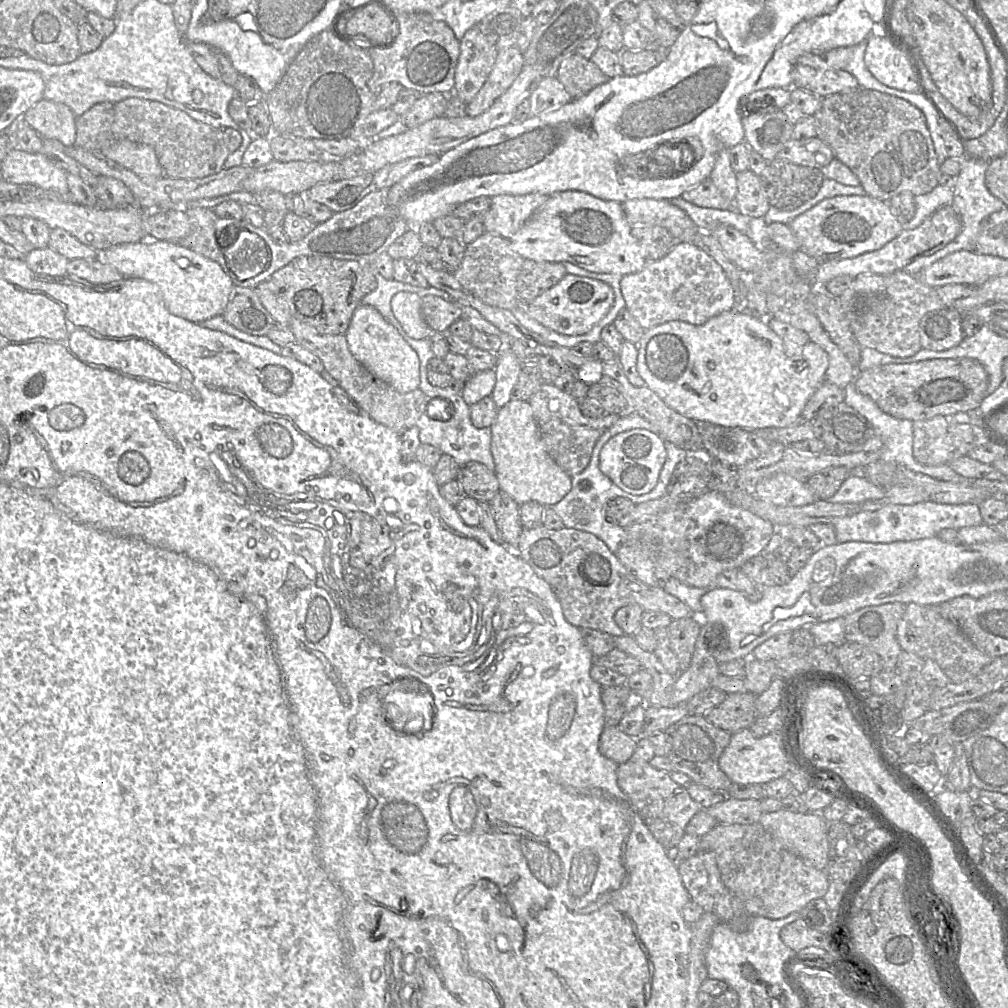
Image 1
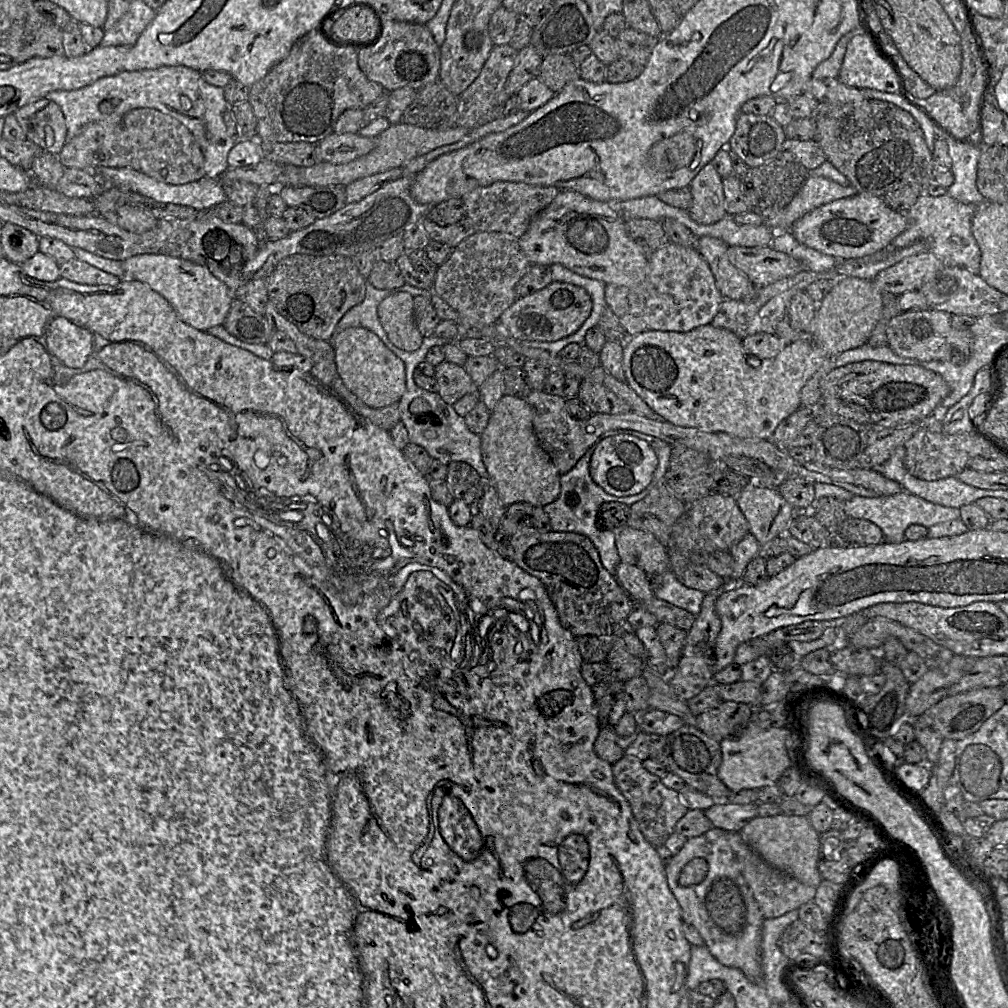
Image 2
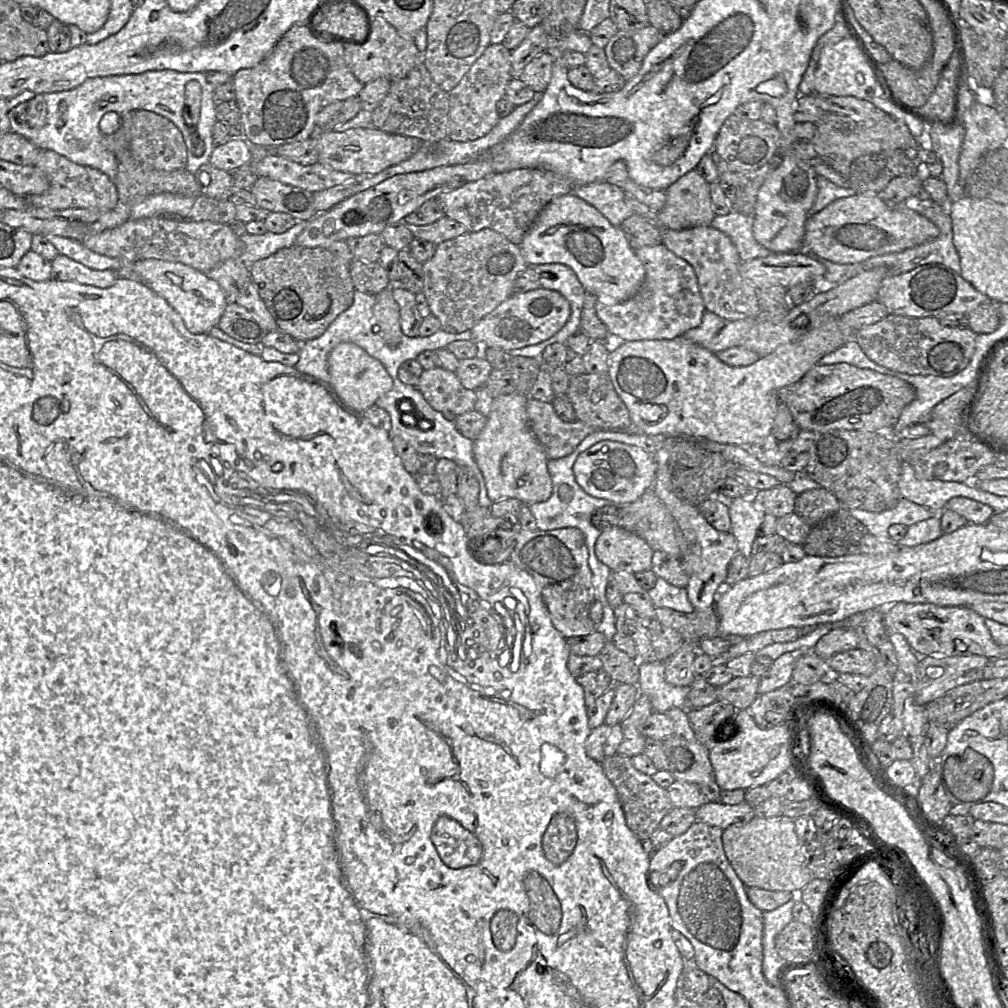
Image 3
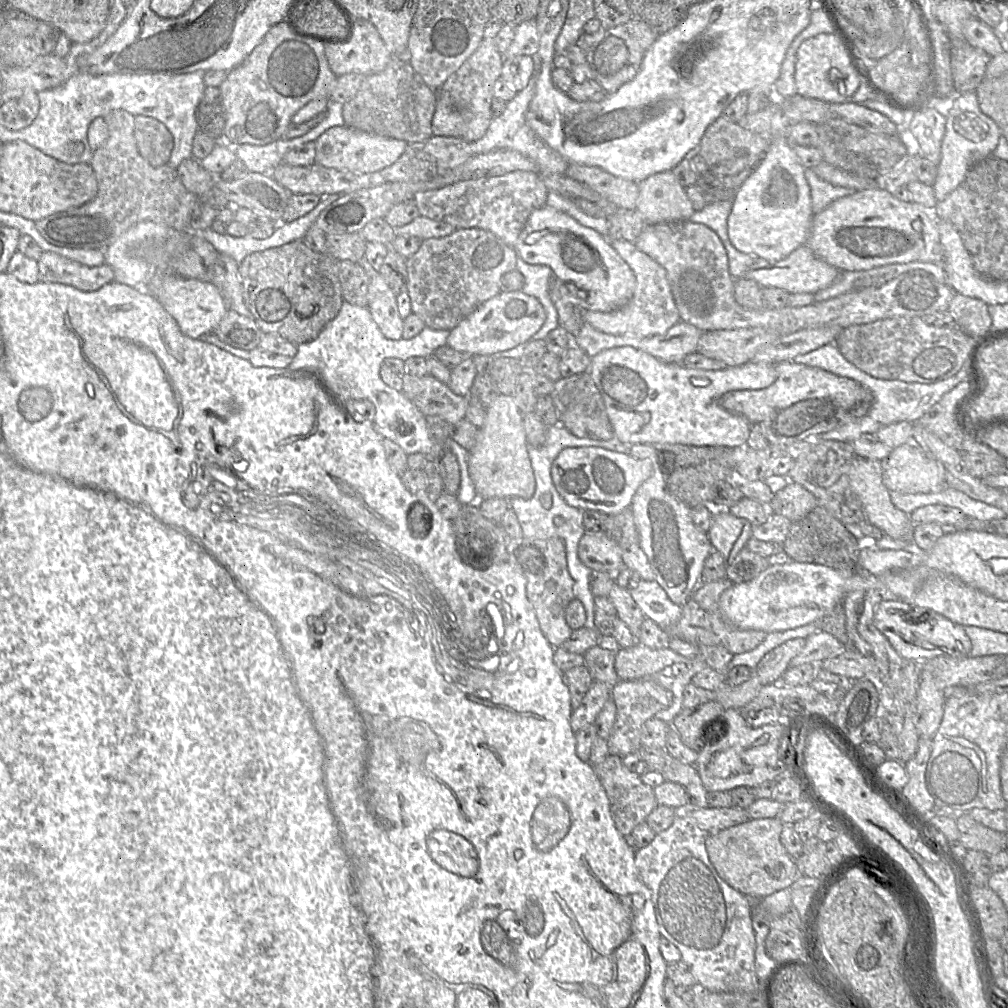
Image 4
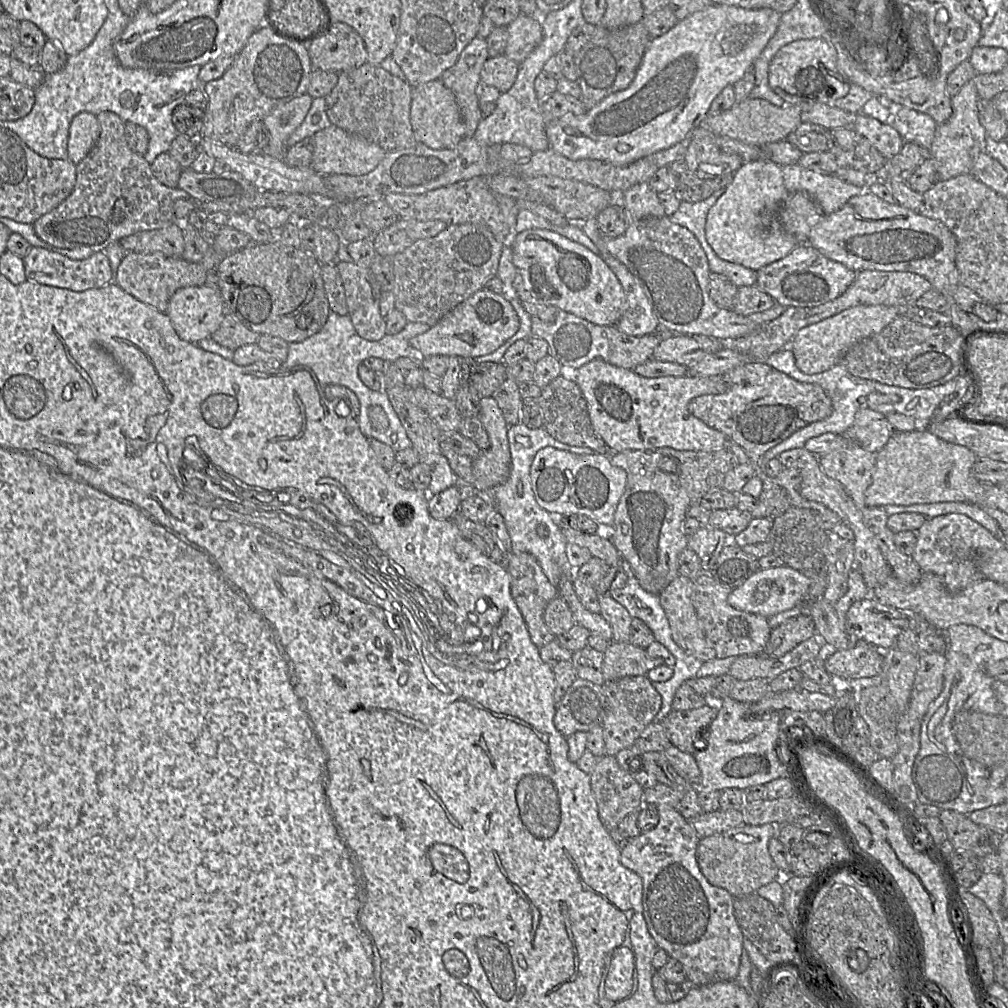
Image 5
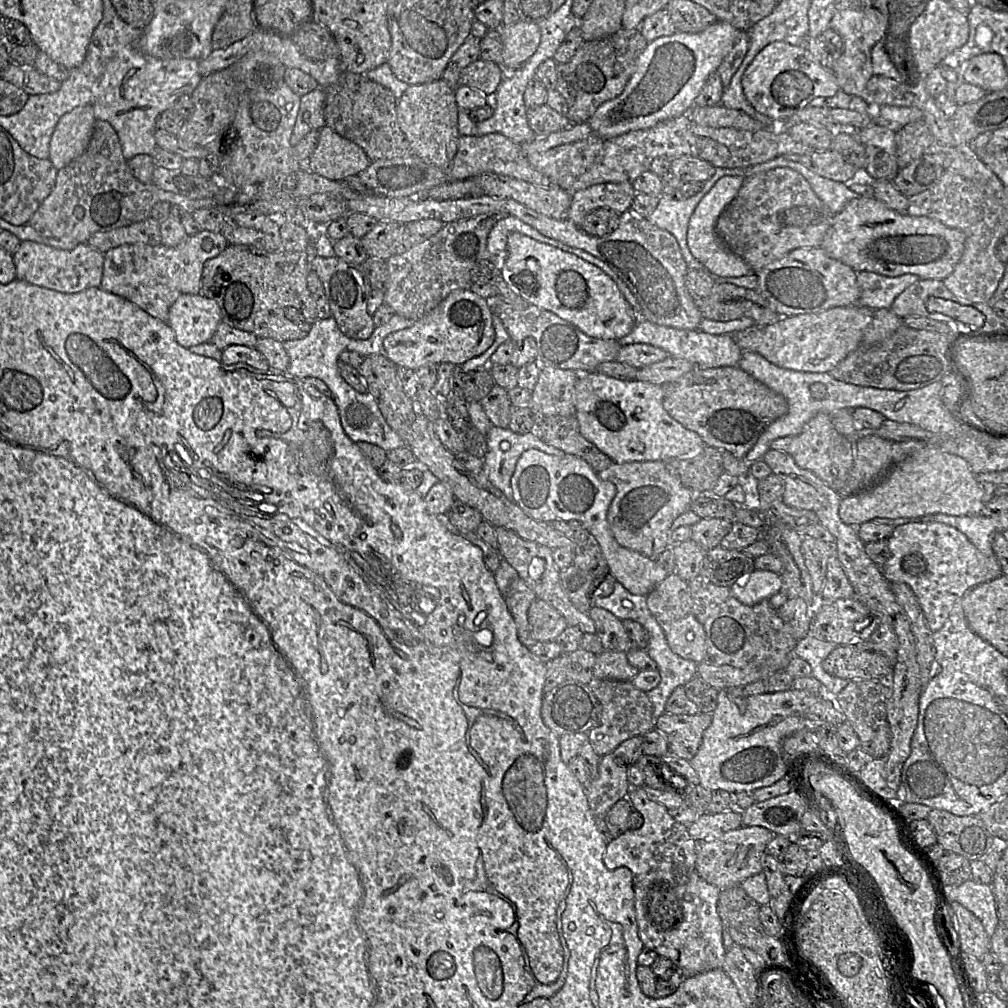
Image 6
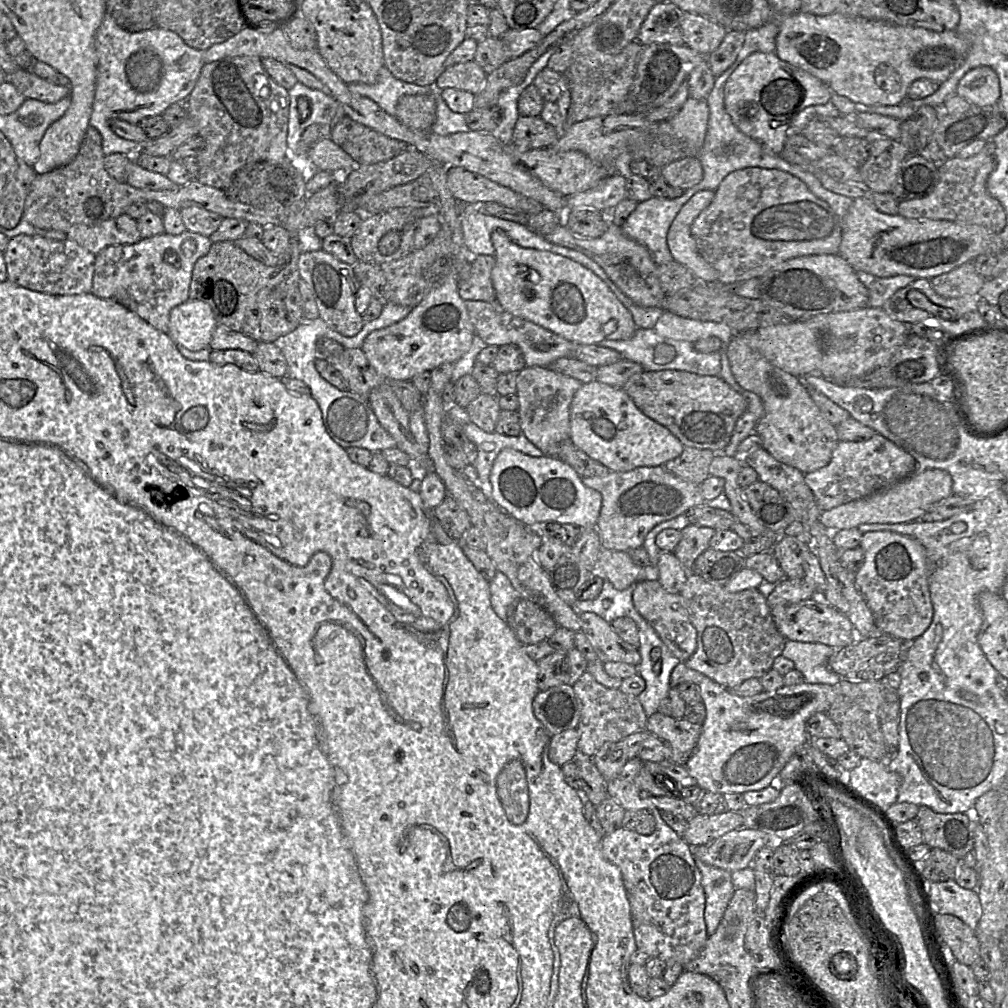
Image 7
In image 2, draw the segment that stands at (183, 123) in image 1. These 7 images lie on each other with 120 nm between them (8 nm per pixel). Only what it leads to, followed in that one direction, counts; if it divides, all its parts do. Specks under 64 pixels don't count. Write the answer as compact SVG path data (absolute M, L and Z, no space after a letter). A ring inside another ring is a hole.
M136 108L122 117L87 123L64 144L57 158L65 168L128 167L174 185L205 177L204 155L190 130L153 108Z

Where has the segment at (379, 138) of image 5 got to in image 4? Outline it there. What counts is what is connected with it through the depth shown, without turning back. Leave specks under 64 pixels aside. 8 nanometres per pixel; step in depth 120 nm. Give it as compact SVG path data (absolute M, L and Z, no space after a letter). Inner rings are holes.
M394 59L381 72L366 75L355 96L342 105L344 125L408 144L425 141L433 136L431 123L438 91L428 87L407 61Z

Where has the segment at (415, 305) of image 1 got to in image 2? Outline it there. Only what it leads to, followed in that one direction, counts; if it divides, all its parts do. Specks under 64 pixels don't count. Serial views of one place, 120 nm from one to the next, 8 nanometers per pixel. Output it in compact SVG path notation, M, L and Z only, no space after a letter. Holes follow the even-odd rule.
M396 291L378 305L377 314L390 342L405 351L420 347L424 336L418 330L413 311L414 296Z

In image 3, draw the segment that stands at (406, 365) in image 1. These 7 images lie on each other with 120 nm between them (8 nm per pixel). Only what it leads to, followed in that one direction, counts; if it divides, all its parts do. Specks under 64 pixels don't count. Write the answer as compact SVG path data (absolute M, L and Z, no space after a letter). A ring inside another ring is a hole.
M352 342L337 344L328 354L328 372L332 391L344 407L364 412L390 391L393 379L383 364L370 356L364 349Z

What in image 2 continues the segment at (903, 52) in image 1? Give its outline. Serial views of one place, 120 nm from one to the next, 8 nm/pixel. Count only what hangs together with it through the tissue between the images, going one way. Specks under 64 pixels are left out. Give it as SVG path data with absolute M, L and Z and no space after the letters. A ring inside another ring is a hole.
M869 25L861 34L853 36L847 44L843 62L837 76L845 85L870 88L889 93L901 93L902 85L895 61L888 56L869 33Z

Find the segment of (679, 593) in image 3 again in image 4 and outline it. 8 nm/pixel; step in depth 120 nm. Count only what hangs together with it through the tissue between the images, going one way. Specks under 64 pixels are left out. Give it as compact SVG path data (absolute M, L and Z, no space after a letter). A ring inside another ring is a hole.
M642 579L637 587L629 592L645 617L664 631L668 632L680 620L682 607L673 603L656 581Z

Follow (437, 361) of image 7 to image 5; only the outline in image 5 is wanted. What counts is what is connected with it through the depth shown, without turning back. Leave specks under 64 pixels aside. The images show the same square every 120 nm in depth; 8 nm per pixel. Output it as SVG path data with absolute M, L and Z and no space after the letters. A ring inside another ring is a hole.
M484 290L457 305L423 334L410 340L420 359L433 355L475 359L491 354L514 336L520 321L511 303L502 295Z

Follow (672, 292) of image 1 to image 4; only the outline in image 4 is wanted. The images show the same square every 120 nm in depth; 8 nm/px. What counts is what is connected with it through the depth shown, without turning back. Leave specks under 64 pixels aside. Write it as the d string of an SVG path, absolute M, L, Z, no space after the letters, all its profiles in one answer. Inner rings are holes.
M608 230L607 239L610 241L611 245L616 250L616 252L620 255L620 257L632 269L632 271L633 271L633 273L635 275L635 278L636 278L636 288L635 288L635 291L634 291L632 299L625 306L623 306L621 308L618 308L618 309L613 310L611 312L583 311L584 323L588 323L592 327L594 327L594 328L596 328L596 329L598 329L598 330L600 330L600 331L602 331L604 333L611 334L611 335L627 335L627 336L636 336L636 337L652 337L652 336L656 336L656 335L663 335L663 334L665 334L671 327L675 326L677 323L680 322L679 312L677 310L677 307L675 305L675 301L674 301L672 293L671 293L671 289L670 289L670 285L669 285L669 282L668 282L666 270L660 264L658 264L654 259L652 259L649 255L647 255L646 253L640 251L634 245L634 243L628 242L628 241L624 241L624 240L612 239L609 236L609 230Z

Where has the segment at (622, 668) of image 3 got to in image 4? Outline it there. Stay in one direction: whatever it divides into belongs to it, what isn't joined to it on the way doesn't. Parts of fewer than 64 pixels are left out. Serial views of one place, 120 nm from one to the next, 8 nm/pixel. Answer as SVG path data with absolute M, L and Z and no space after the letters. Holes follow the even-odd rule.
M600 648L588 649L584 654L584 666L589 670L594 682L602 682L609 687L620 681L614 667L616 652Z

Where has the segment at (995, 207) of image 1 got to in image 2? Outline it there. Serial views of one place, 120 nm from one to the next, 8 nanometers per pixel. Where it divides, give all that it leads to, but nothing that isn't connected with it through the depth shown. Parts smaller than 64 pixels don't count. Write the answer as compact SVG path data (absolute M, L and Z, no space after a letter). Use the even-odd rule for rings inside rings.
M949 137L947 141L954 181L946 194L963 204L982 204L986 200L977 189L976 178L978 161L985 146L953 137Z

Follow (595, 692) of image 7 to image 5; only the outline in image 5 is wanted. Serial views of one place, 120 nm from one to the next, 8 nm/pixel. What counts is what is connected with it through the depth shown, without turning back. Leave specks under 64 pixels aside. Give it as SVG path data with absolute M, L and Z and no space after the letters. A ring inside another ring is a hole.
M646 675L605 681L601 688L605 700L605 715L601 723L605 754L615 756L619 751L634 745L642 731L654 721L661 708L662 698Z

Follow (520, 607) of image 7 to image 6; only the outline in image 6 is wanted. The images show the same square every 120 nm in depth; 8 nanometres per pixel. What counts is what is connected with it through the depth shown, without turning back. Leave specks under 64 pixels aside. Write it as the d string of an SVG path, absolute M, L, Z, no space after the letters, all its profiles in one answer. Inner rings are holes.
M535 599L528 609L528 624L537 642L552 642L568 627L565 618L553 606Z

